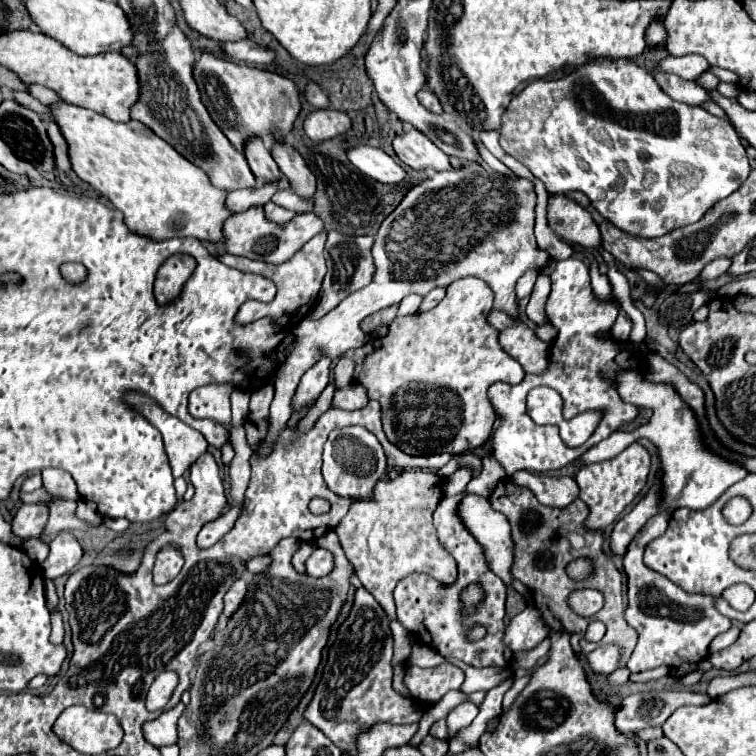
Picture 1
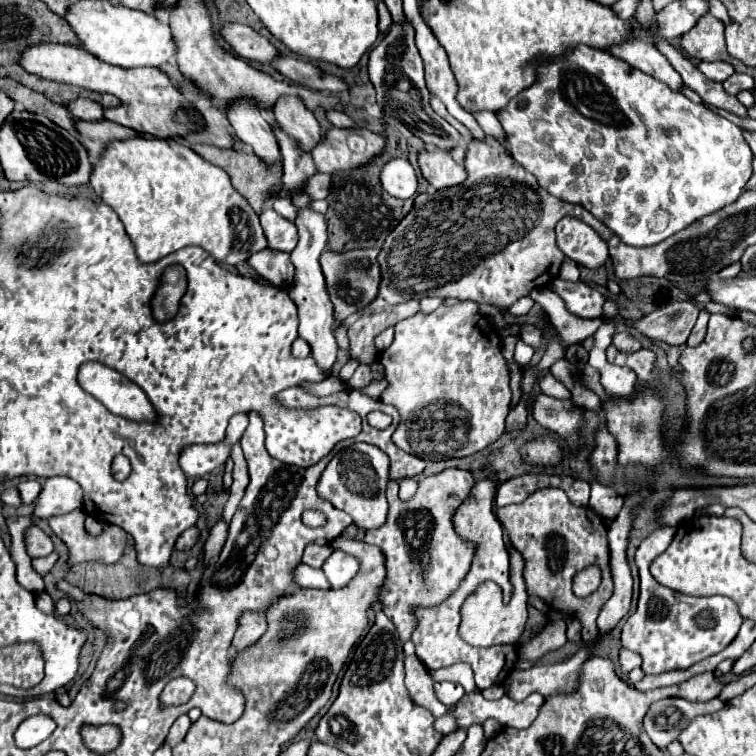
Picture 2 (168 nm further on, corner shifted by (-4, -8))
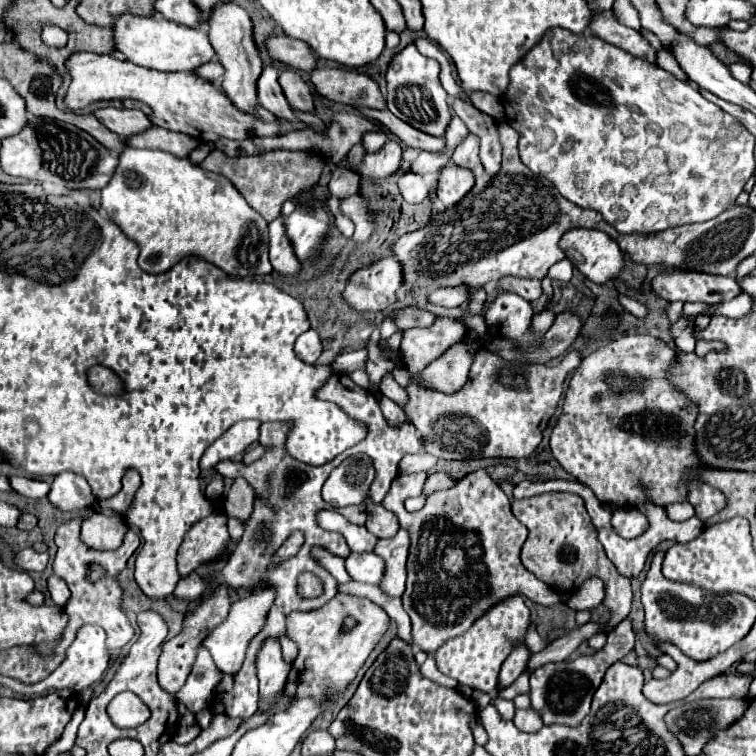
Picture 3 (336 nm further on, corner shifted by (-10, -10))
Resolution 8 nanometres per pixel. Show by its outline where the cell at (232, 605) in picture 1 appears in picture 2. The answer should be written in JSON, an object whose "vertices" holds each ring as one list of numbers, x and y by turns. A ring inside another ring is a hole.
{"vertices":[[244,613,244,617,240,619,240,627,234,635,234,649,236,653,246,651,248,647,252,647,252,643,256,643,264,633,266,633,266,617,260,613]]}

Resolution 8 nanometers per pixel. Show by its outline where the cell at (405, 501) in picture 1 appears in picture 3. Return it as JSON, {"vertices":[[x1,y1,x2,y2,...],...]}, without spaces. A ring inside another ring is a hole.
{"vertices":[[484,469,472,471,456,479,450,489,434,491,426,499,426,505,416,513,408,513,404,509,402,495,408,495,408,475,398,475,398,479,394,479,382,505,400,519,400,527,406,529,410,535,410,551,406,561,408,579,402,603,404,611,412,619,412,643,416,647,420,647,426,653,432,653,434,647,438,647,438,643,454,635,462,635,462,631,466,631,466,627,470,627,470,623,474,623,488,607,516,593,526,595,528,599,540,605,562,603,554,589,534,579,534,575,530,575,530,571,522,567,520,547,526,541,526,527,512,515,510,499]]}

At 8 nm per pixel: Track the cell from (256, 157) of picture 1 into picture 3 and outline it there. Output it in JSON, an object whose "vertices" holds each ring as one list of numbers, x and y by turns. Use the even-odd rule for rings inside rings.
{"vertices":[[226,3,216,7,216,11,212,11,210,15,210,43,218,55,218,61,222,61,222,67,226,69,224,73,224,81,222,81,222,89,226,91,228,99,234,103,234,107,238,107,244,113,254,113,258,103,258,79,262,73,262,61,258,59,258,49,252,41,252,23,248,13,234,5,234,3]]}

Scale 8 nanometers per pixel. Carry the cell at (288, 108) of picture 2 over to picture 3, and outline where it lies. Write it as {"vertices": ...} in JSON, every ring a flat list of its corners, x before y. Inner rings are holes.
{"vertices":[[290,71,280,73,280,87,282,87,282,91,294,111,316,115,310,87,306,85,306,81,298,73,290,73]]}

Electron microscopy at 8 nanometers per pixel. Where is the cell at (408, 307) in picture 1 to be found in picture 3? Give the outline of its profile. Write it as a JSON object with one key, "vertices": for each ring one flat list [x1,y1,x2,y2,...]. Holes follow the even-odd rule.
{"vertices":[[442,287,442,289,434,289,428,297,428,301,432,305,442,305,442,307,460,307,466,301,466,293,462,291,462,287]]}

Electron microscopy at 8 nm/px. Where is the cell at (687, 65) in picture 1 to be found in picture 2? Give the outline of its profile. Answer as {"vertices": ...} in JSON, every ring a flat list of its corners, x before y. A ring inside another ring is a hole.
{"vertices":[[700,61,700,63,698,63,698,69,700,69,708,79,718,81,718,83,726,81,726,79,734,73,732,65,726,63,726,61,712,61,712,63,708,63,708,61]]}

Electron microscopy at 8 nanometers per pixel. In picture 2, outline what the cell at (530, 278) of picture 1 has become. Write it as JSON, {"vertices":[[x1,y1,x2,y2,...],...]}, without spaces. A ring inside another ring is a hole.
{"vertices":[[520,297,518,301,514,301,510,307,508,307,508,315,512,317,520,317,520,315,526,315,530,311,530,307,534,305,534,301,530,297]]}

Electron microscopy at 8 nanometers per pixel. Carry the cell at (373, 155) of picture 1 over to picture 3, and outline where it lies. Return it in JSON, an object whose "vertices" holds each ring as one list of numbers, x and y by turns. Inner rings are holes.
{"vertices":[[414,171,402,173,398,179,398,187,400,187,404,201,408,201,408,203,420,203,428,197,428,187,424,183,424,177]]}

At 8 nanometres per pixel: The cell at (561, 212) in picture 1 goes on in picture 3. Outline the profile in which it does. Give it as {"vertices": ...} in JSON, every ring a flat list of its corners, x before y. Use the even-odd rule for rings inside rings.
{"vertices":[[570,229,560,239,566,259,594,283,606,283,622,269,622,251,614,239,596,229]]}

